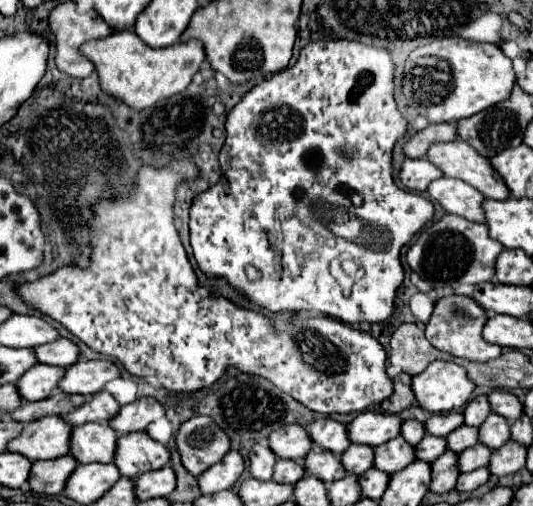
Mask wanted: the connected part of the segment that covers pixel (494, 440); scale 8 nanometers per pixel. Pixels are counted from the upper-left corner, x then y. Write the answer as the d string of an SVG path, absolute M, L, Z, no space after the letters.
M491 413L479 427L479 441L491 449L499 449L509 441L509 423L497 413Z

